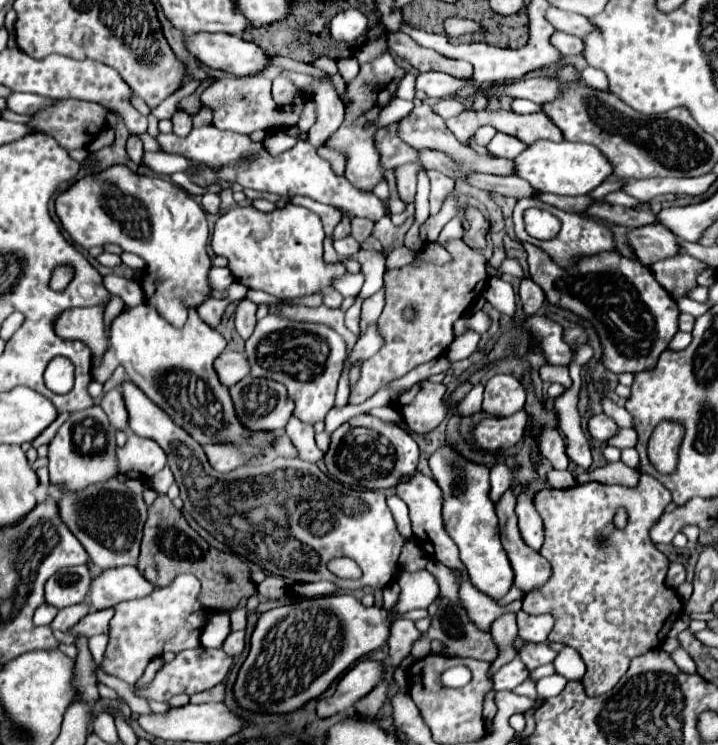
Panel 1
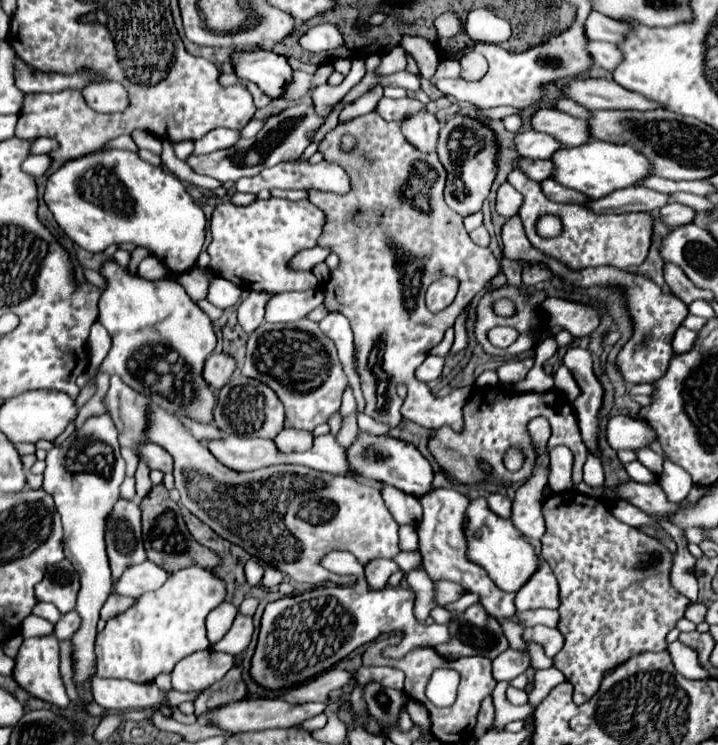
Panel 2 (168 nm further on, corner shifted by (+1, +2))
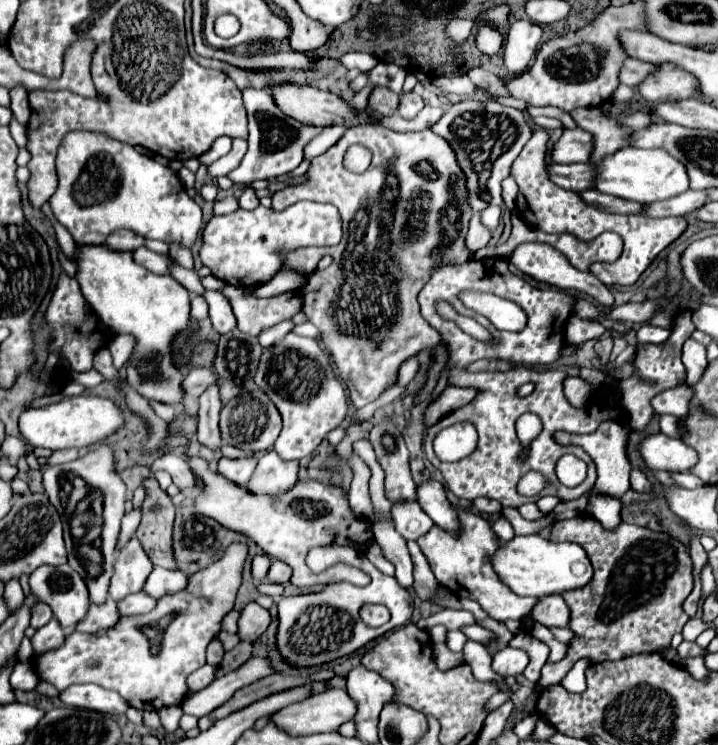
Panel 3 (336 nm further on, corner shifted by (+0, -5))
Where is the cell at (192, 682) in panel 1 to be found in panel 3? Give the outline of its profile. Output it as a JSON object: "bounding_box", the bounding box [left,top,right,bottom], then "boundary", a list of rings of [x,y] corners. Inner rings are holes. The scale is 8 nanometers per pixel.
{"bounding_box":[186,665,216,691],"boundary":[[[204,665],[204,667],[200,667],[198,671],[190,673],[188,679],[186,679],[188,687],[190,687],[192,691],[200,691],[200,689],[208,687],[208,685],[212,683],[212,679],[214,679],[214,671],[216,671],[216,667],[212,667],[212,665]]]}

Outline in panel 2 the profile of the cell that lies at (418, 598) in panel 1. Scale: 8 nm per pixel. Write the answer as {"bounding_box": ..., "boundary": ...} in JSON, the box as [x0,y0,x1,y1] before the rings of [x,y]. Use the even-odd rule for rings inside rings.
{"bounding_box":[251,574,451,688],"boundary":[[[365,574],[351,586],[315,588],[311,592],[287,596],[269,602],[269,608],[261,620],[261,632],[257,650],[251,664],[251,676],[265,688],[289,688],[301,684],[319,672],[329,670],[335,662],[345,658],[355,648],[373,642],[381,634],[401,632],[405,634],[405,648],[437,646],[439,642],[451,640],[451,632],[441,624],[419,624],[413,616],[415,594],[405,588],[383,588],[373,590]],[[409,604],[411,606],[403,606]]]}

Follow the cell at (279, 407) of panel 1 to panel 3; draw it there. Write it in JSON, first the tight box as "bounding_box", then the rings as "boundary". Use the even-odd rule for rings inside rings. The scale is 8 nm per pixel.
{"bounding_box":[220,389,282,451],"boundary":[[[254,389],[250,393],[238,395],[236,399],[228,401],[220,411],[222,441],[242,451],[268,451],[278,439],[280,429],[282,429],[280,413],[262,389]]]}

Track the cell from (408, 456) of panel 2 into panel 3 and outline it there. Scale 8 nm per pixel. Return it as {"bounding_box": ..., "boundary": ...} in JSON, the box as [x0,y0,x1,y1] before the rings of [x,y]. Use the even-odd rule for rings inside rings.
{"bounding_box":[416,479,456,531],"boundary":[[[430,479],[416,487],[416,497],[424,513],[446,531],[456,531],[456,509],[448,503],[442,483]]]}

